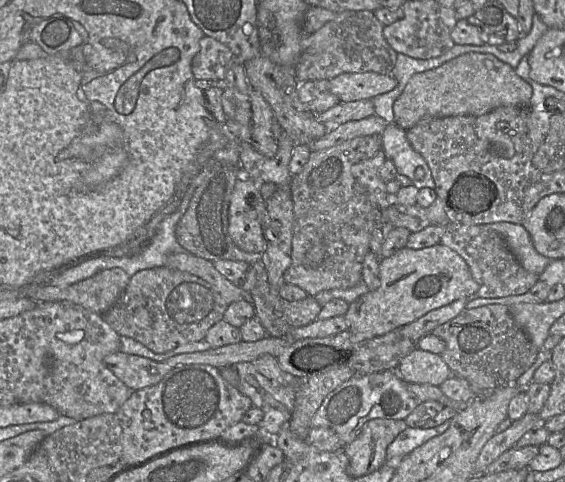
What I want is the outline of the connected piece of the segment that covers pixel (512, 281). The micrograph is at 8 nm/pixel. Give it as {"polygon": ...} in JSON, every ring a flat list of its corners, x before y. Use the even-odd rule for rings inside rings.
{"polygon":[[448,221,439,243,453,249,466,261,472,277,479,284,479,290,469,299,521,295,529,292,538,281,538,276,521,266,504,239,496,231,490,229,488,224,464,225]]}

